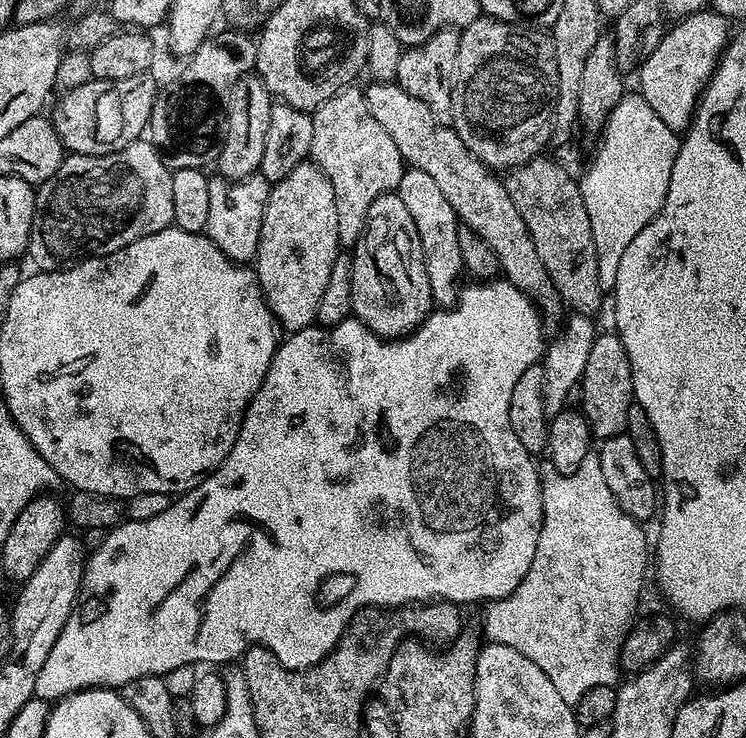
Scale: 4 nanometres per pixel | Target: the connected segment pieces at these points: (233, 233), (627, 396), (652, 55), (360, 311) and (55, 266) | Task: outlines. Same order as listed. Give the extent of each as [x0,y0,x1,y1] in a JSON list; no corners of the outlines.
[[206,174,272,264],[579,331,634,442],[638,10,730,134],[351,192,434,336],[26,138,174,272]]

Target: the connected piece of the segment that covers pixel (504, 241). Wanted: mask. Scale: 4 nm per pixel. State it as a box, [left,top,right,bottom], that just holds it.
[363,82,562,325]

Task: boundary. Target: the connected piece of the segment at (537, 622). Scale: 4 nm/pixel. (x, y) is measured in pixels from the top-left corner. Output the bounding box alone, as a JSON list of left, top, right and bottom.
[483,451,650,706]

